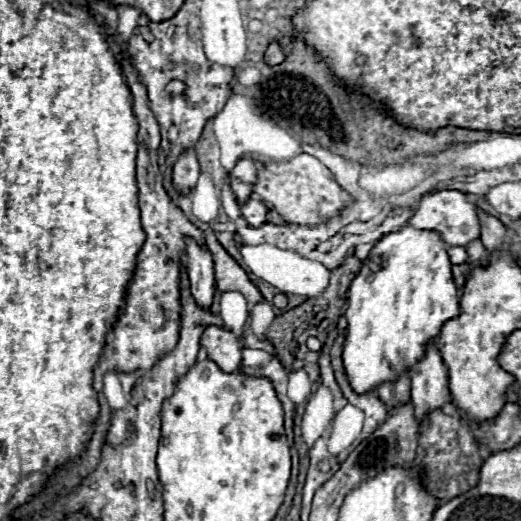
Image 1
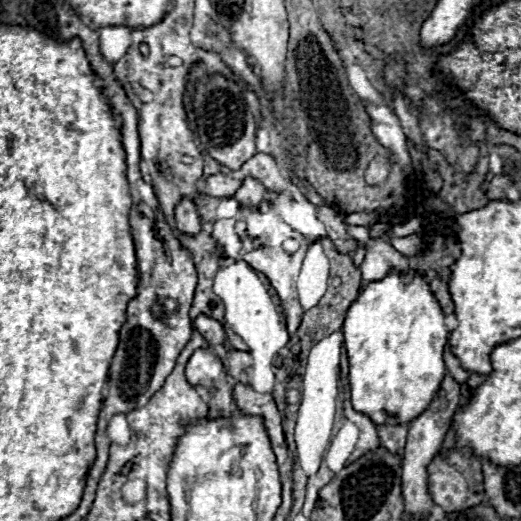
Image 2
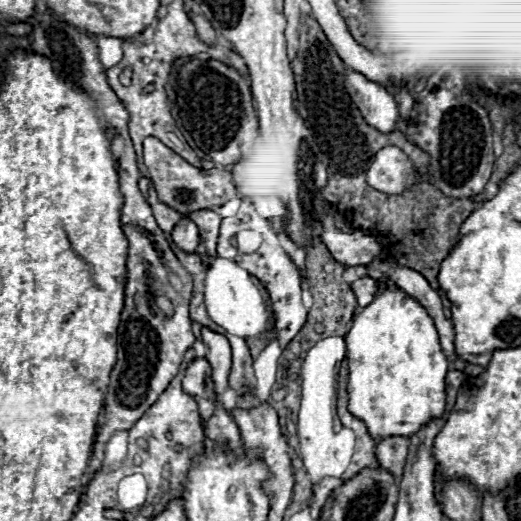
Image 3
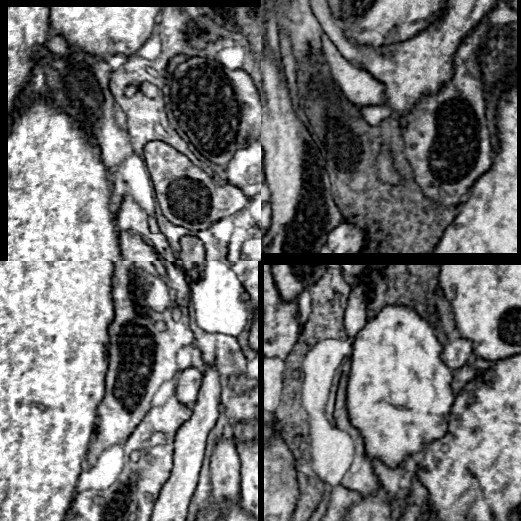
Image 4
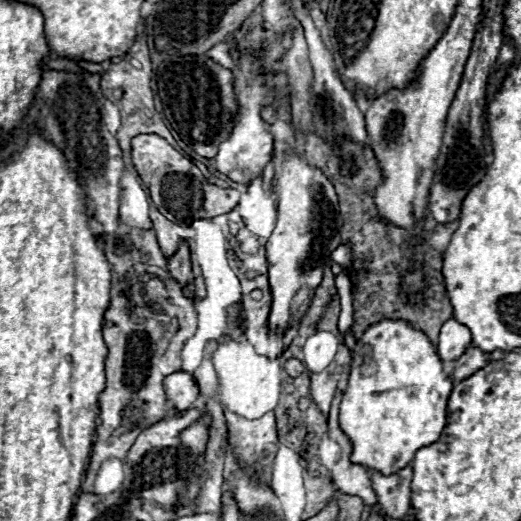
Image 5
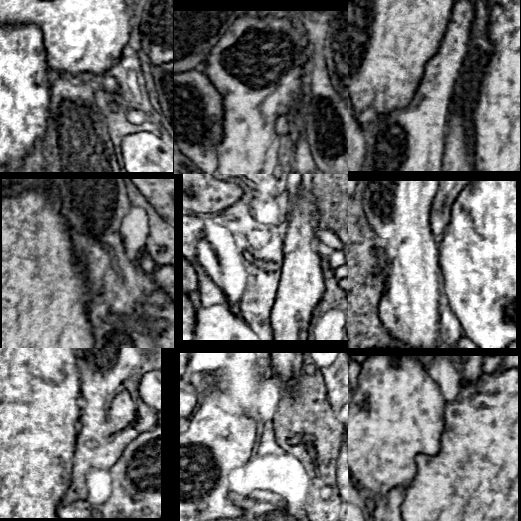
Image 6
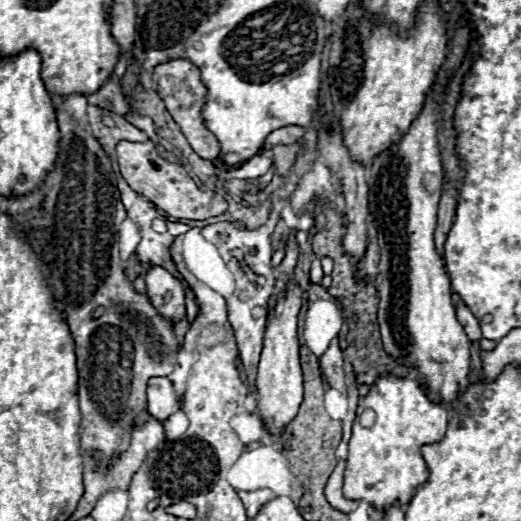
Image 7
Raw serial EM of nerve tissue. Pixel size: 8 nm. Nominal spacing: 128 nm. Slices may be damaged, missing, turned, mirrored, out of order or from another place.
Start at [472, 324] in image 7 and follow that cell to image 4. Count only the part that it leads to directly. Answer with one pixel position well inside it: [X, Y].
[465, 375]

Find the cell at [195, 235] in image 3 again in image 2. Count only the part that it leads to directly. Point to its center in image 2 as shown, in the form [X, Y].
[188, 221]

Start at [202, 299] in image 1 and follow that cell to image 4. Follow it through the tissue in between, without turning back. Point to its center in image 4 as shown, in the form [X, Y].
[170, 511]

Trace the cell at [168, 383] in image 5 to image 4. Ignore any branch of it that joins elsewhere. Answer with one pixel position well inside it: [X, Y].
[187, 389]

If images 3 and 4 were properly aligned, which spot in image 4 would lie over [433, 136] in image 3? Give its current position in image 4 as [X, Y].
[428, 128]

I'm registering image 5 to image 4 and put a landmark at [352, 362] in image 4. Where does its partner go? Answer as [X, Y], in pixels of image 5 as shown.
[349, 358]

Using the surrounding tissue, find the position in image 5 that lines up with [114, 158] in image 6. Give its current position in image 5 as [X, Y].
[115, 160]

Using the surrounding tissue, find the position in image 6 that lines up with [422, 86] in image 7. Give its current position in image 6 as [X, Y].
[420, 83]

